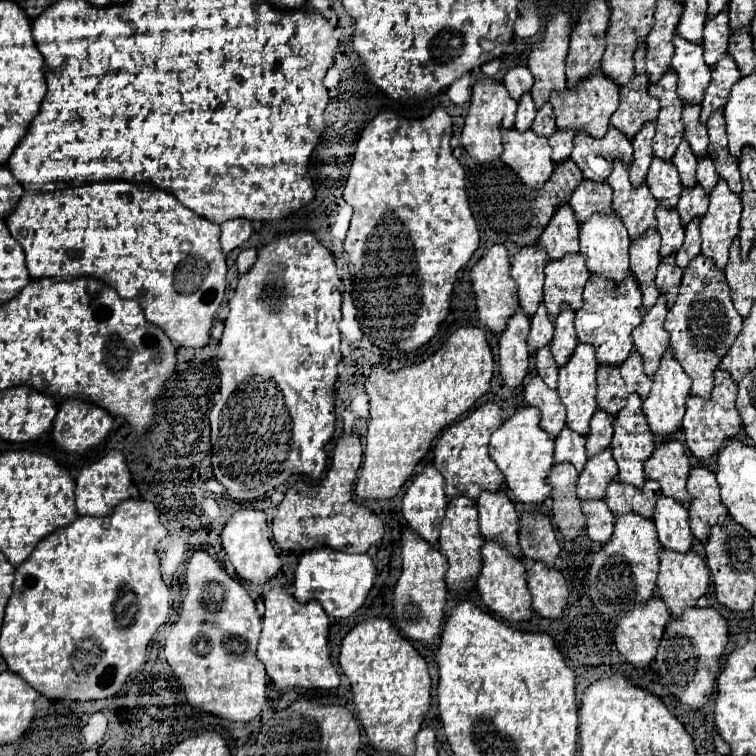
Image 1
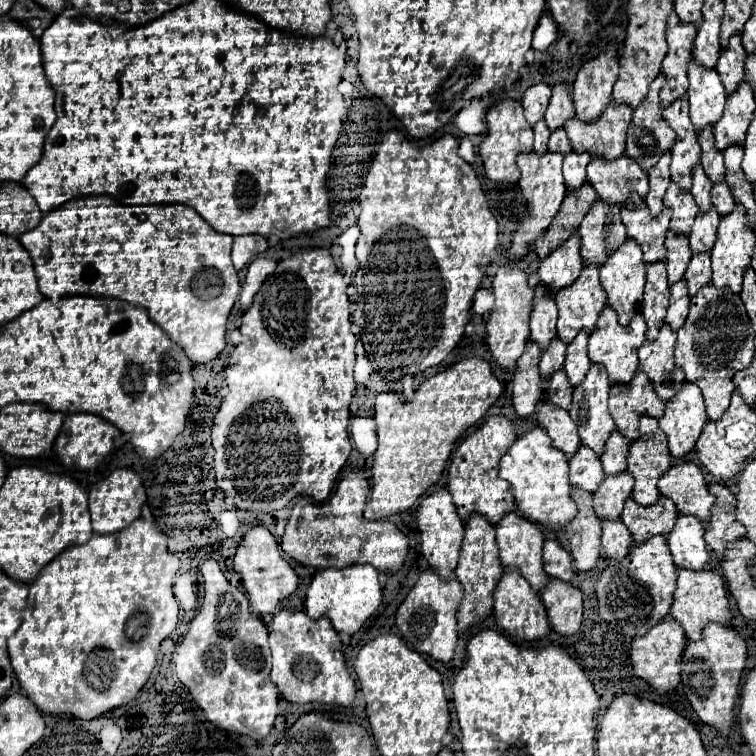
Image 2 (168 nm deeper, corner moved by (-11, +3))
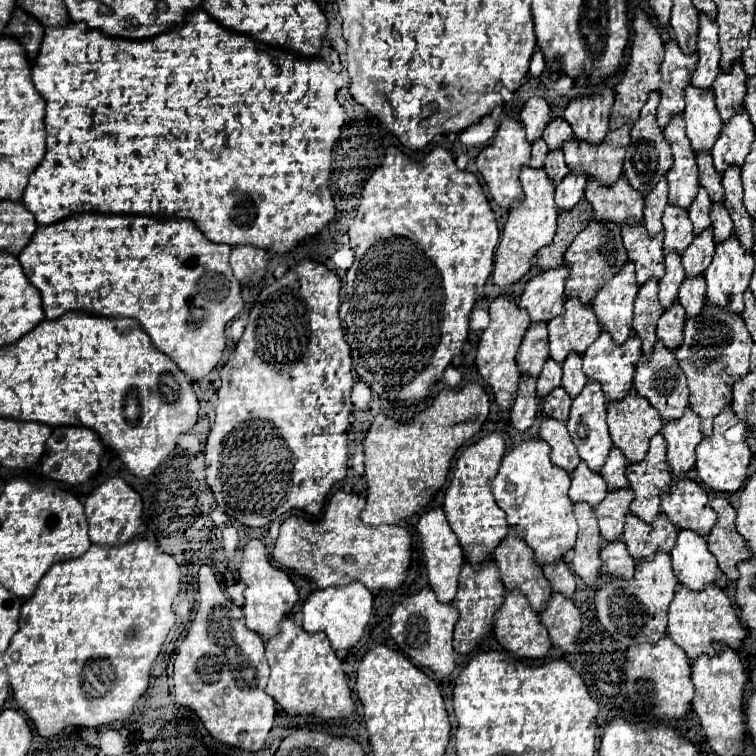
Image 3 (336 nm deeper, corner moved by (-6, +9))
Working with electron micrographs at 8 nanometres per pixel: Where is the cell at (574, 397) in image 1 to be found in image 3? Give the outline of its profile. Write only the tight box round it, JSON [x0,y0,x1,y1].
[567,380,613,470]

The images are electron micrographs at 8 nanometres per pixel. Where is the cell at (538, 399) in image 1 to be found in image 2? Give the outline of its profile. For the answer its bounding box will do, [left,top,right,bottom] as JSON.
[538,402,580,458]

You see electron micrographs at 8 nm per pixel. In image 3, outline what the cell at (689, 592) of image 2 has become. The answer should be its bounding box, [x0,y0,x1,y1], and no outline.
[667,584,745,660]

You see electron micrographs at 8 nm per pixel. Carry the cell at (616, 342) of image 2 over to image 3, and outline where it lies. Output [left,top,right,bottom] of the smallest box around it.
[583,330,641,400]

